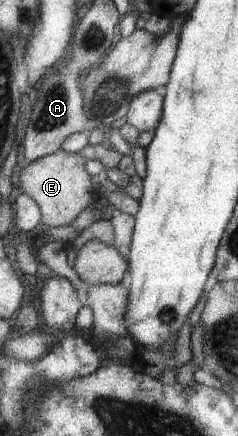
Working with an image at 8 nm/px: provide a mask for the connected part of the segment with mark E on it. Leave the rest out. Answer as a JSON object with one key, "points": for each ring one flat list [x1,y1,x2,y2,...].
{"points":[[58,148,30,164,24,164,18,174,18,186,38,205,44,226,68,226,84,211,90,200,90,179,84,172,84,158,76,160,76,155,65,153]]}

